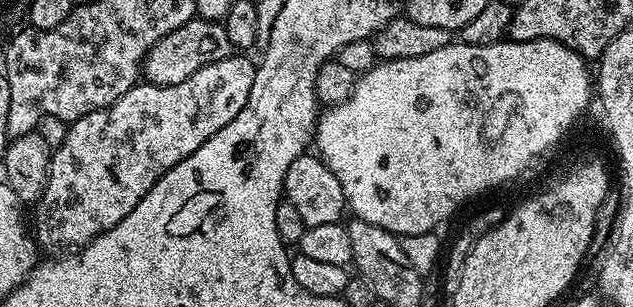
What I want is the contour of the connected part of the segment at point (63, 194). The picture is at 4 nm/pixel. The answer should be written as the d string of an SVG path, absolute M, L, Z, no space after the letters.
M232 55L221 59L221 63L209 63L205 67L201 67L201 71L189 75L189 79L185 79L185 83L173 83L172 85L136 83L129 91L125 91L125 95L121 95L121 99L117 99L117 103L70 122L67 126L64 142L53 149L45 191L41 195L41 199L36 201L33 206L34 210L37 211L33 233L38 248L40 250L55 249L51 251L78 251L82 249L93 238L99 237L117 223L121 223L121 219L125 219L125 215L129 215L129 211L133 211L133 207L137 207L137 203L141 203L141 199L155 186L157 179L161 179L161 175L165 175L165 171L169 171L174 165L181 163L181 159L193 155L193 151L197 151L197 147L201 147L201 143L205 143L205 139L217 135L217 131L221 131L221 127L225 127L225 123L237 119L237 111L241 111L241 107L245 107L245 99L249 99L249 90L253 88L253 79L255 78L256 62L250 61L247 57L250 56Z

